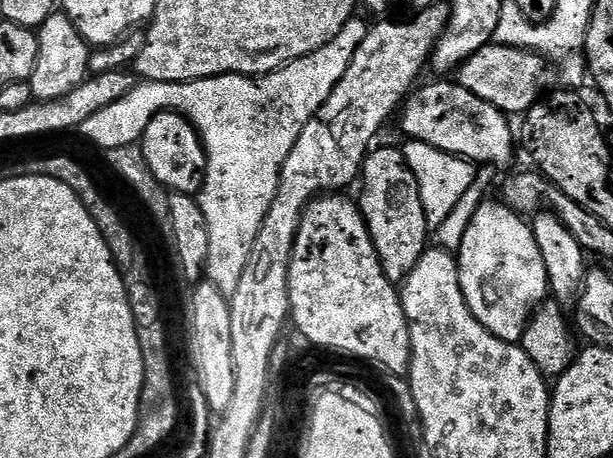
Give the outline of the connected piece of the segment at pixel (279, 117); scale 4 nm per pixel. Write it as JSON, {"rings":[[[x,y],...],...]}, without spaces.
{"rings":[[[360,17],[349,19],[327,45],[270,75],[216,75],[186,83],[138,82],[127,97],[119,97],[115,105],[107,105],[95,117],[87,117],[79,128],[80,134],[105,151],[119,149],[124,143],[137,143],[147,125],[151,125],[151,117],[164,111],[183,116],[196,129],[207,157],[205,183],[199,192],[211,237],[205,275],[218,296],[231,297],[239,289],[239,277],[247,269],[251,245],[255,245],[271,201],[275,201],[287,153],[295,149],[295,141],[299,141],[307,121],[319,113],[335,85],[343,81],[343,73],[347,73],[347,65],[351,65],[355,49],[363,45],[369,28],[370,24]]]}

